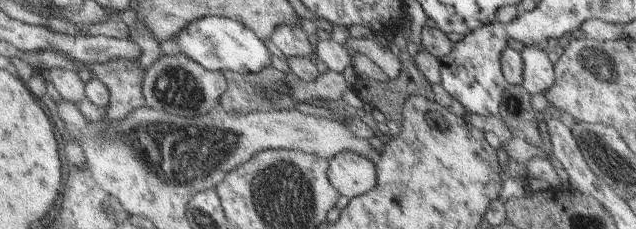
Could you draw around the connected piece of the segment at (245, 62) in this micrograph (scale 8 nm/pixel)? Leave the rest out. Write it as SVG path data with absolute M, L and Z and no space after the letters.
M204 17L191 22L186 29L180 31L174 38L160 43L161 55L174 57L184 55L209 71L223 73L232 70L240 75L248 72L258 72L266 64L270 64L270 50L268 46L242 23L228 17Z

